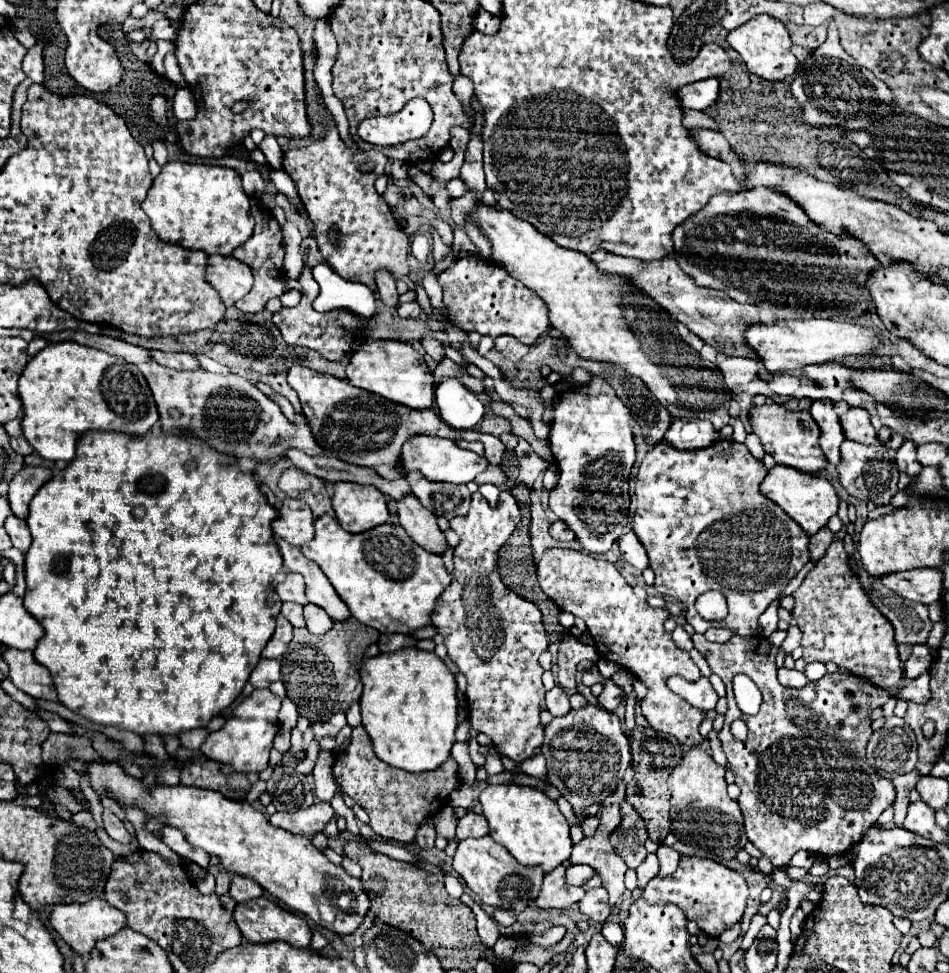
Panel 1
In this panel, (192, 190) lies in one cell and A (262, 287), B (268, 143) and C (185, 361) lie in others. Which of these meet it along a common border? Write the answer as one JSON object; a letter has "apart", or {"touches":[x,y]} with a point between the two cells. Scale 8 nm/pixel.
{"A":{"touches":[253,227]},"B":"apart","C":"apart"}

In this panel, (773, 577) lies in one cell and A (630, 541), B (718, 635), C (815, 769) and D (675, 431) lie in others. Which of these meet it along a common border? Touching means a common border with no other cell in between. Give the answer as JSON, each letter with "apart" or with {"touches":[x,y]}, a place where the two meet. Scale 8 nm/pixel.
{"A":{"touches":[642,546]},"B":{"touches":[720,627]},"C":{"touches":[745,637]},"D":{"touches":[687,449]}}

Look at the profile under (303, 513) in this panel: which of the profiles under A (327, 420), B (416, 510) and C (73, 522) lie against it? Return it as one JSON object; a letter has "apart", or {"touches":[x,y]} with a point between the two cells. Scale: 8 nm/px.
{"A":"apart","B":"apart","C":{"touches":[272,523]}}

